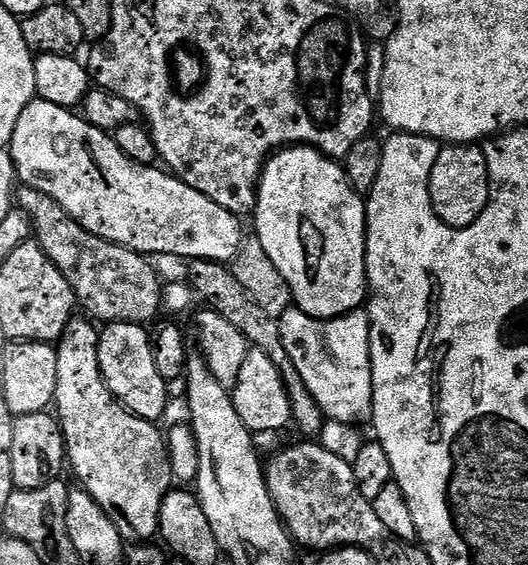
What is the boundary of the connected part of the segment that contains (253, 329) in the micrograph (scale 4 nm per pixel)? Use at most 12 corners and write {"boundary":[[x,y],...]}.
{"boundary":[[190,261],[188,284],[282,373],[293,428],[324,414],[268,315],[223,262]]}

